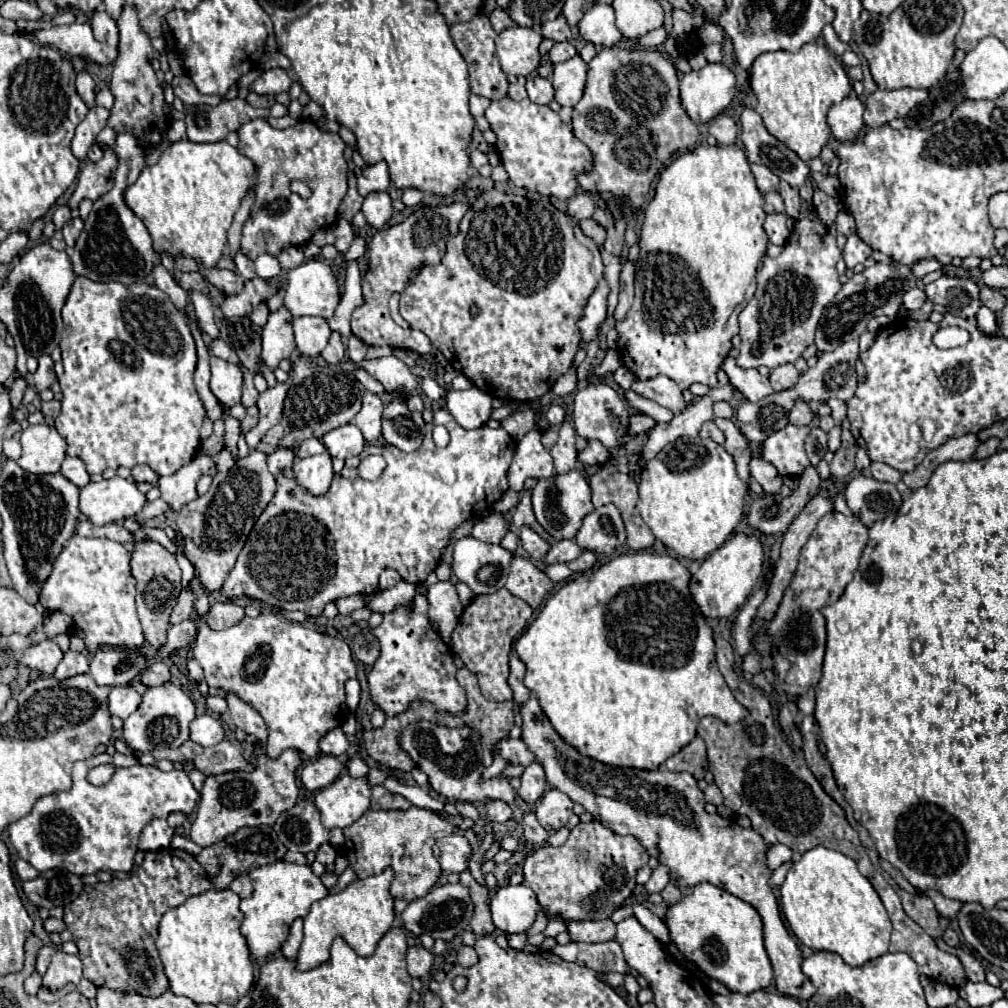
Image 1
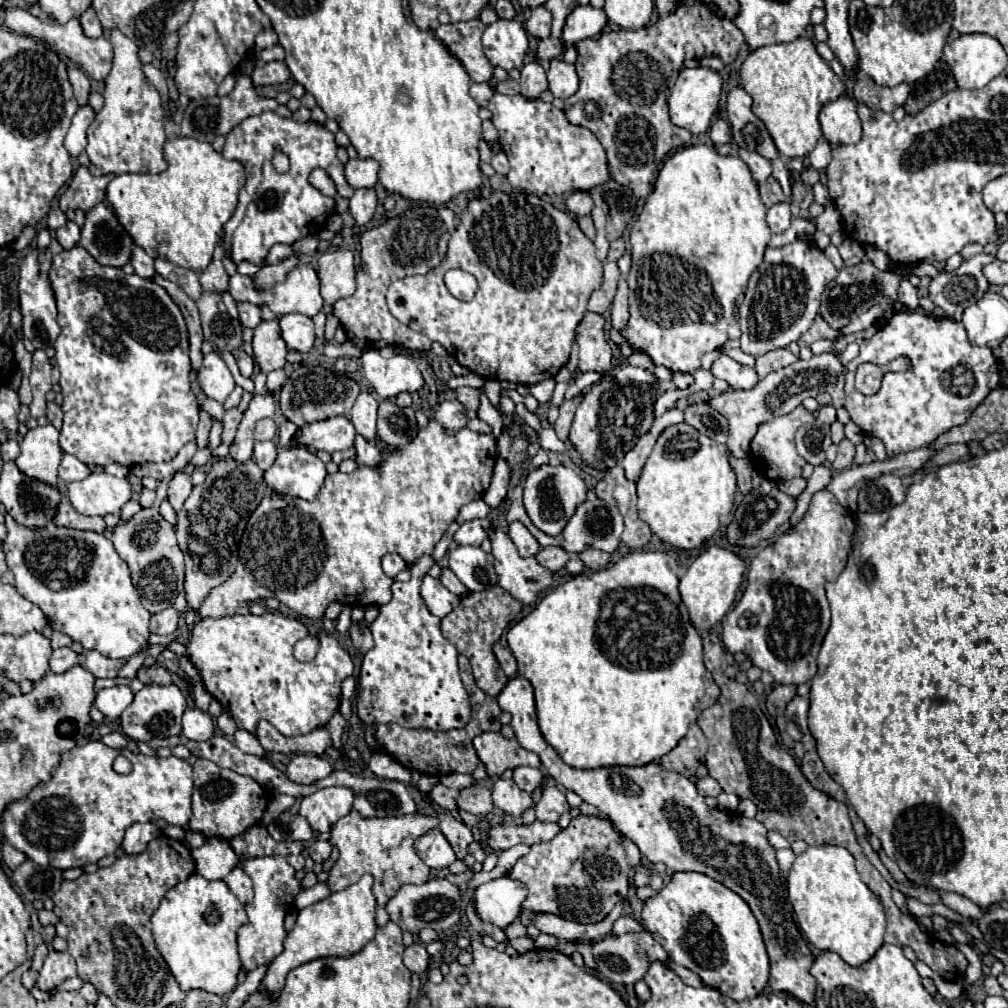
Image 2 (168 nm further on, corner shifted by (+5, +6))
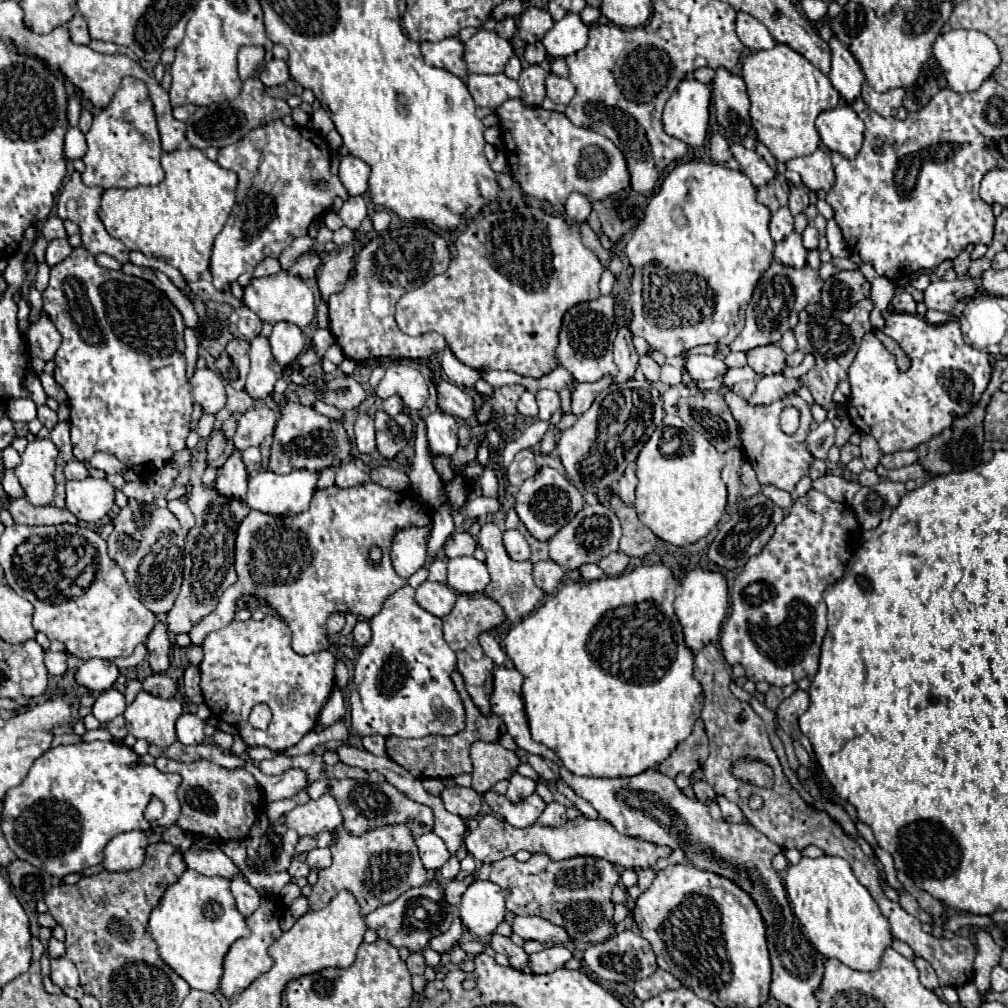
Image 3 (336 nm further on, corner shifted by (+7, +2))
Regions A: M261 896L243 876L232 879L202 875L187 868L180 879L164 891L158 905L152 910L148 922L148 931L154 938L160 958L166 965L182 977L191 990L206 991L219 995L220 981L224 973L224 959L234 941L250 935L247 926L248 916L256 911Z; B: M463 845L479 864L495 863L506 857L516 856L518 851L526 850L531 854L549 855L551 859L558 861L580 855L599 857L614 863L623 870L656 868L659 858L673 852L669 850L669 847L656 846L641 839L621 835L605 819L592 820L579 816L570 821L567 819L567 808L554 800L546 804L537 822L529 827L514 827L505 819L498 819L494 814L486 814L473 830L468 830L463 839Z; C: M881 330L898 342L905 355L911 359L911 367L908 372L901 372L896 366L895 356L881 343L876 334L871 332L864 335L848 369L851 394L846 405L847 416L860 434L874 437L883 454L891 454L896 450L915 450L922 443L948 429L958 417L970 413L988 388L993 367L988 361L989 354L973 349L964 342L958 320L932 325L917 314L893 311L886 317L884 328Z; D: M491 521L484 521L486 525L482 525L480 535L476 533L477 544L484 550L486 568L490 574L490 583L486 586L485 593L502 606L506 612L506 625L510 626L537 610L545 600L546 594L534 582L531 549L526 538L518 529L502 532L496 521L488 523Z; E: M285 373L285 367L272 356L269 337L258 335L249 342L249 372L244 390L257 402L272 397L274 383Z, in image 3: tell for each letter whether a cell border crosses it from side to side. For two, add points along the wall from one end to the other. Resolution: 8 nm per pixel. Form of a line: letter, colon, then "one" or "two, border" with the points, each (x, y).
A: two, border (230, 879), (229, 889), (235, 906), (245, 919)
B: two, border (569, 820), (557, 826), (545, 826), (537, 822)
C: one
D: two, border (503, 532), (502, 542), (506, 552), (515, 560), (530, 560)
E: one

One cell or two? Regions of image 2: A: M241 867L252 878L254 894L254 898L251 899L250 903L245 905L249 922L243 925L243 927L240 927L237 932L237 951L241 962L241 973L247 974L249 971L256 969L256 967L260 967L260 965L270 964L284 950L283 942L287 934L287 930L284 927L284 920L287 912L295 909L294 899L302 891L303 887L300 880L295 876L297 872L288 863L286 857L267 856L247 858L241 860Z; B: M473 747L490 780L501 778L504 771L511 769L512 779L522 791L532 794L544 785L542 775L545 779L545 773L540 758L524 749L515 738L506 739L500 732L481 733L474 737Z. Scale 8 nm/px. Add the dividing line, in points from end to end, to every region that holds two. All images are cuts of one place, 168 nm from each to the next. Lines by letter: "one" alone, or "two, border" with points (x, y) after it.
A: one
B: two, border (540, 768), (523, 765), (512, 769)

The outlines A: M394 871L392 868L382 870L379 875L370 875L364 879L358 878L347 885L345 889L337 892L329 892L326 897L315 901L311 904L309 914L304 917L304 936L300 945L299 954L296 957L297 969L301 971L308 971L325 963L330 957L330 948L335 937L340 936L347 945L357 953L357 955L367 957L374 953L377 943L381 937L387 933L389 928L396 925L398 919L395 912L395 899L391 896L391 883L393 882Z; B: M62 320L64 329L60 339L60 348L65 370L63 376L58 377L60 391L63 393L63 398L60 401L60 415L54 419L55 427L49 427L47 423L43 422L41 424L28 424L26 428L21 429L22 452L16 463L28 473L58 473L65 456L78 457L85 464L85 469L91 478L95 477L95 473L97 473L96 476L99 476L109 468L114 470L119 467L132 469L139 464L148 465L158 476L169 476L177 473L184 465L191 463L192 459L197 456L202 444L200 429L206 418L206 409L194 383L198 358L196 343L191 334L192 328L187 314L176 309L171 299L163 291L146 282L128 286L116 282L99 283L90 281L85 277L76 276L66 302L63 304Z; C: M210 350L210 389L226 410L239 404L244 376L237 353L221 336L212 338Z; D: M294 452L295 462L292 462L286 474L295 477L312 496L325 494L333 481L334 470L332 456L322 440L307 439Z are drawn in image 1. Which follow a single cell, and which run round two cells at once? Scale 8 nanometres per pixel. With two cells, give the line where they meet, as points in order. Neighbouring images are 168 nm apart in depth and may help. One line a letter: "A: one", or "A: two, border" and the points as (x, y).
A: one
B: two, border (55, 427), (66, 442), (66, 455)
C: two, border (211, 355), (219, 356), (241, 366)
D: two, border (326, 450), (310, 456), (296, 458)

